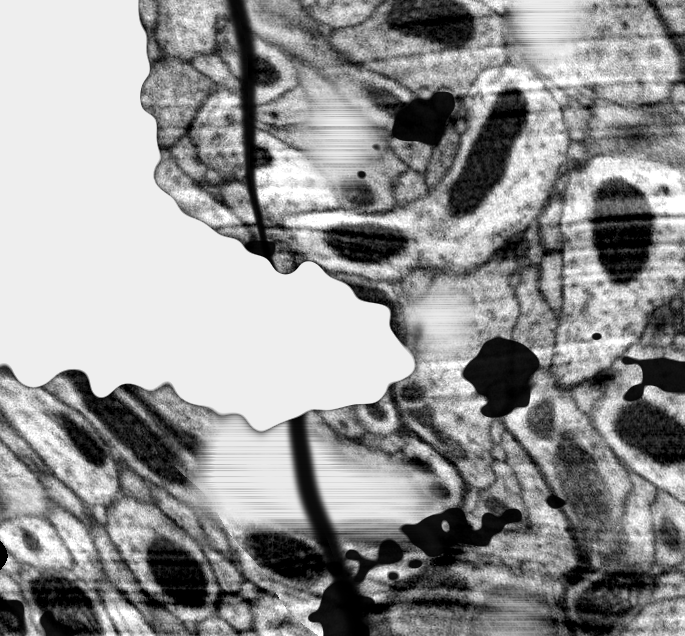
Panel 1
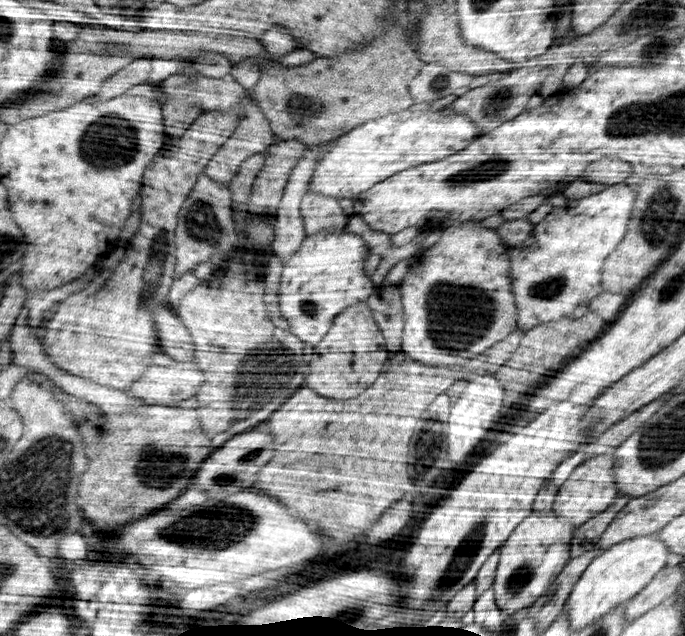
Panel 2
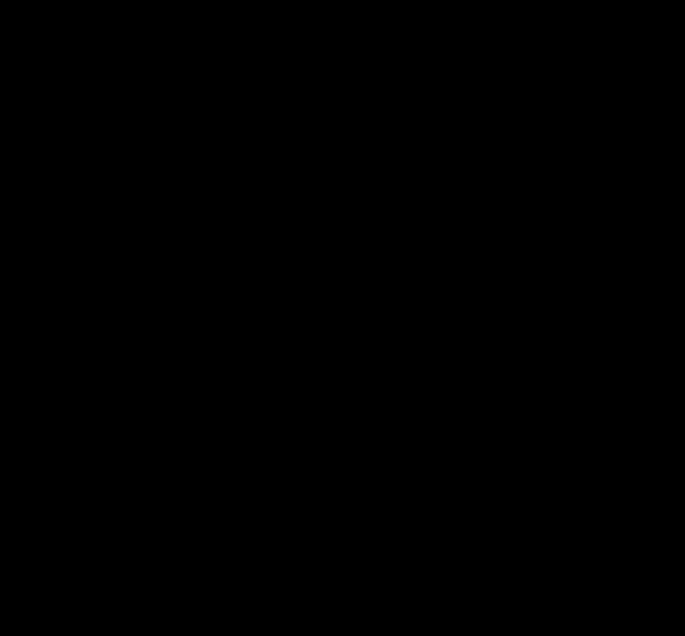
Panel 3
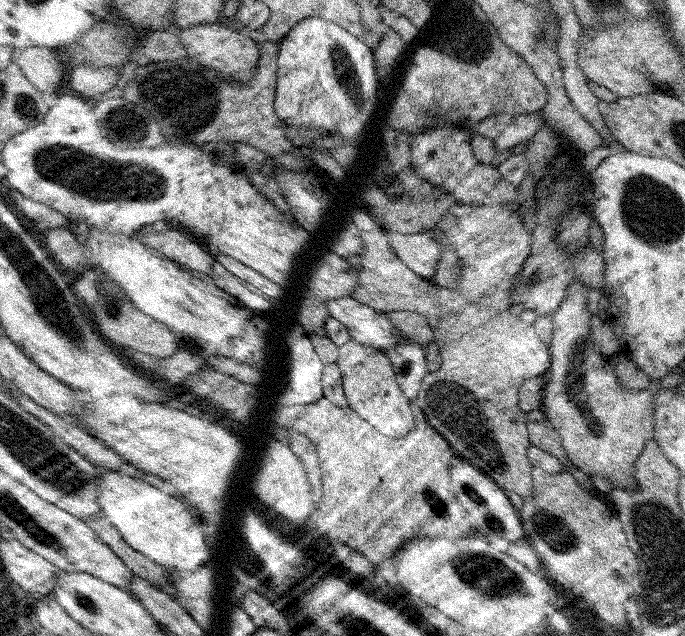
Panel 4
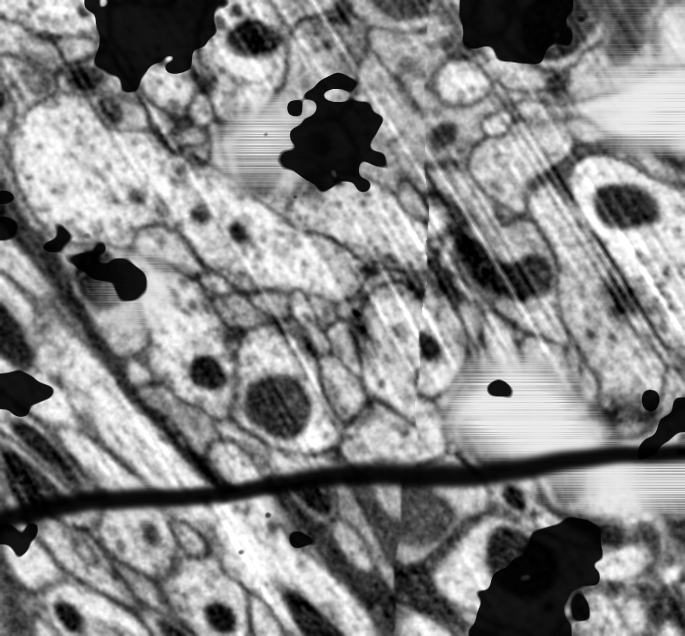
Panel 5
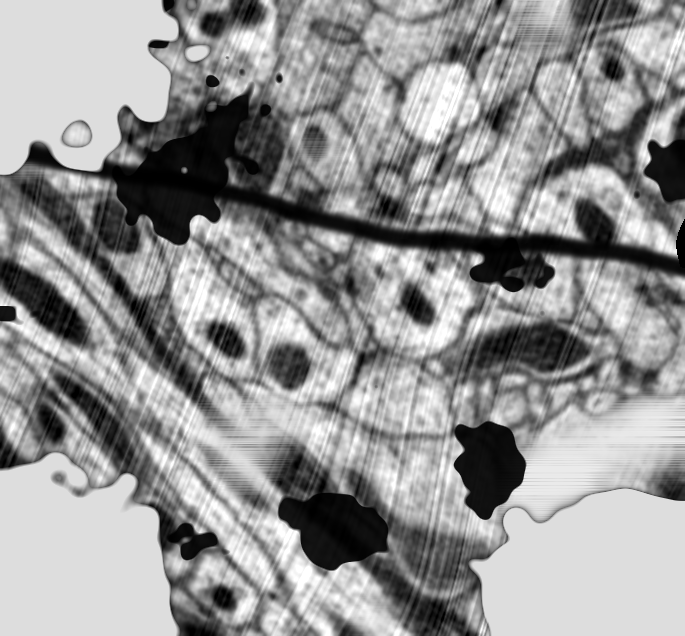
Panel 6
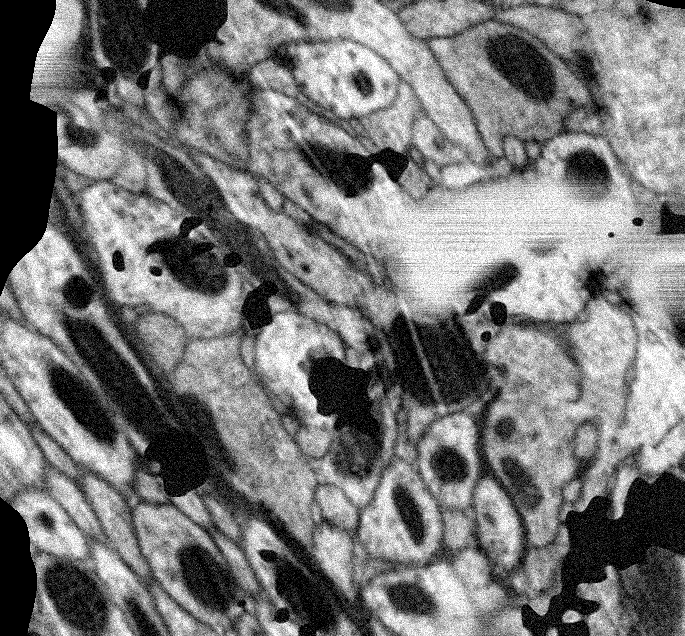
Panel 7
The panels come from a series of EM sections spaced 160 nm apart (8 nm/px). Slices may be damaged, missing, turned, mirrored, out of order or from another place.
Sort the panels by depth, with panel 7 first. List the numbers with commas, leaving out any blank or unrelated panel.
7, 1, 4, 2, 5, 6

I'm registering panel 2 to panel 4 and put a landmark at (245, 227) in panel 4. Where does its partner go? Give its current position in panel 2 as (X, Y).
(521, 157)

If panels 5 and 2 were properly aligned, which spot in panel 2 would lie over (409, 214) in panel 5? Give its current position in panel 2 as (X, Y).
(320, 152)

